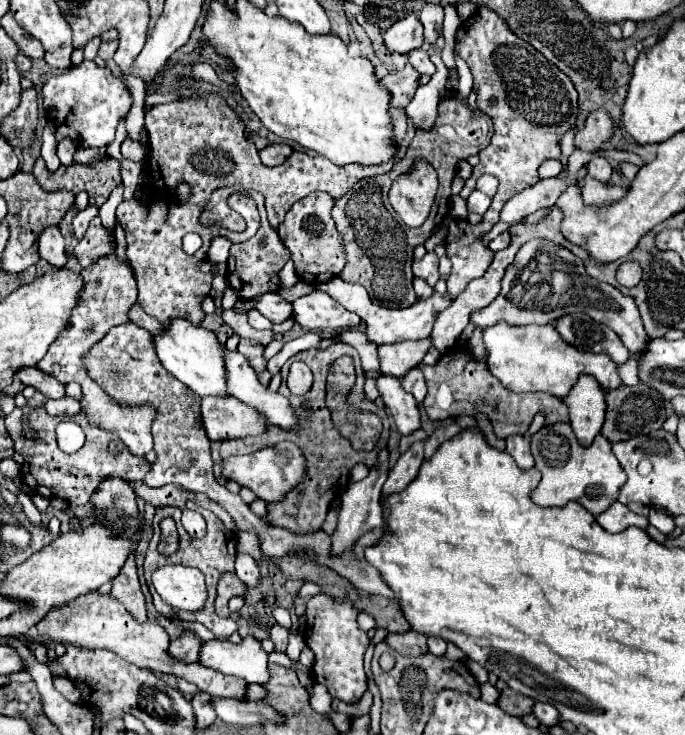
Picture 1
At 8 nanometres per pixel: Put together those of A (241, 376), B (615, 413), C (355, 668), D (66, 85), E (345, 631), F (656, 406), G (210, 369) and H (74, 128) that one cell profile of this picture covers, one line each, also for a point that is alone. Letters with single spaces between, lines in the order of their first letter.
A
B F
C E
D H
G

